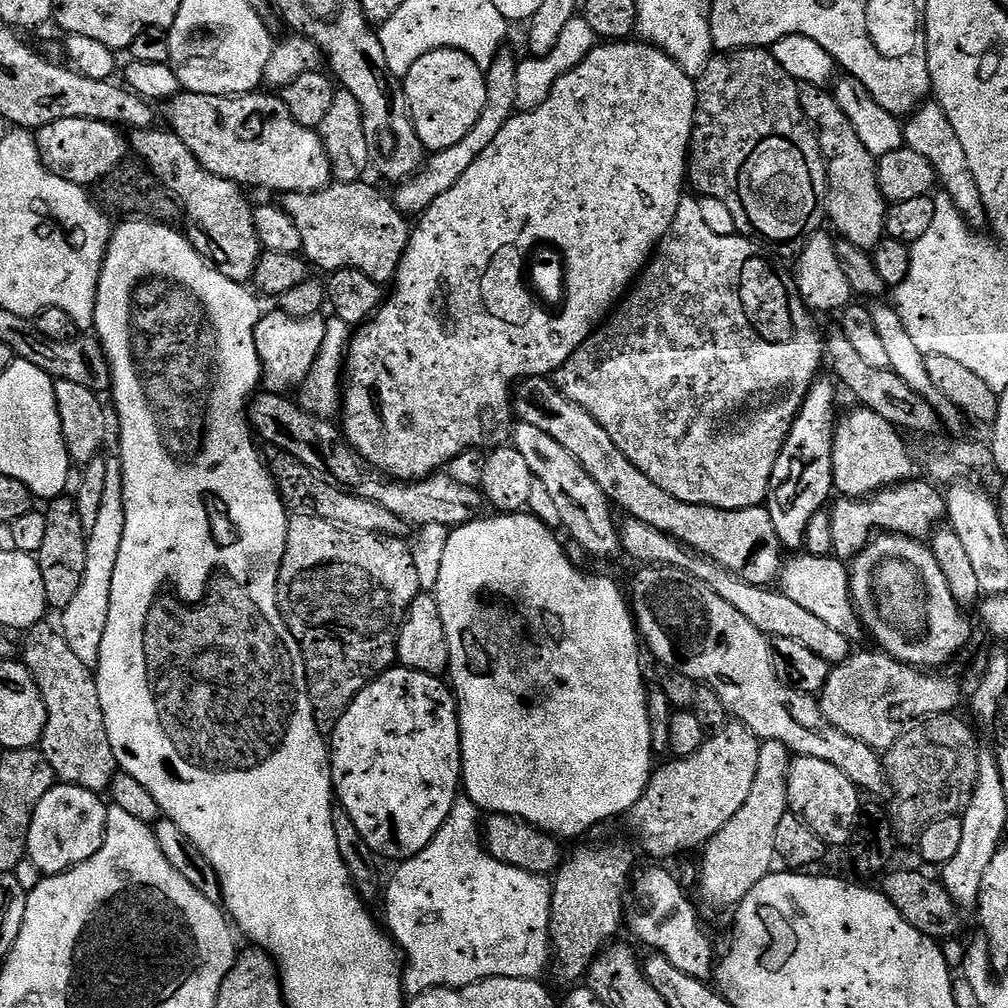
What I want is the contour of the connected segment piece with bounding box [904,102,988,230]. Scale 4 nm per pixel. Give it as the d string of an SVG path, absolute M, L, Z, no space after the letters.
M925 102L907 117L904 124L904 143L907 148L914 150L914 154L922 154L922 158L926 158L926 162L934 166L943 195L952 199L969 228L983 229L988 224L988 211L982 202L982 194L974 182L970 162L966 162L966 149L962 147L954 126L950 126L950 118L946 118L940 104Z

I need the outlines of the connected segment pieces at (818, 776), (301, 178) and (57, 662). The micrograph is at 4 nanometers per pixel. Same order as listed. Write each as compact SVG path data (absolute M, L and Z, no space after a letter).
M796 756L788 765L788 806L791 815L798 817L818 838L824 840L825 845L844 844L851 845L852 836L856 832L856 824L860 821L860 809L862 807L862 793L859 788L838 770L830 762L822 762L822 758L806 758L805 756Z
M183 90L171 96L162 108L162 120L165 125L210 170L222 178L232 180L241 186L269 188L272 192L322 192L333 183L332 163L319 131L294 122L294 114L286 110L279 95L267 96L264 90L247 92L244 96L215 96L214 94L194 94Z
M41 622L27 629L24 648L22 644L22 663L30 670L42 694L42 702L46 702L48 725L38 747L46 762L50 762L59 783L107 793L118 765L114 750L110 750L110 734L104 725L95 671L88 668L86 662L81 662L74 650L70 650L70 642L66 642L63 631L56 629L55 632L46 625Z

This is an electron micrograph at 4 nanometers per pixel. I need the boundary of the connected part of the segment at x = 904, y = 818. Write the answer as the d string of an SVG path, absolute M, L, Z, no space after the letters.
M945 714L942 716L929 716L927 720L921 720L913 723L911 727L900 733L898 742L894 742L894 746L890 746L882 756L884 762L884 771L888 774L888 782L890 785L890 796L892 804L890 803L890 815L892 818L892 825L896 827L896 839L901 845L908 844L908 846L915 845L916 841L920 839L922 830L926 830L926 826L930 826L930 822L934 822L943 816L960 816L970 806L970 798L974 794L974 786L978 782L978 762L980 761L980 754L982 751L981 745L976 745L976 736L968 729L968 724L964 720L959 720L959 715Z

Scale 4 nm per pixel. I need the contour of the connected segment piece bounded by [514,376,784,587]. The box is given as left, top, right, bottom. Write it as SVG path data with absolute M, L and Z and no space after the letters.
M531 376L521 381L514 392L514 412L523 423L536 426L538 430L547 432L552 438L561 442L570 454L574 454L594 482L602 487L602 492L606 494L608 500L619 509L621 507L626 510L628 512L626 514L631 519L646 522L647 525L654 526L664 533L670 533L692 551L718 562L723 568L730 570L732 575L738 576L752 585L765 587L773 583L772 580L779 574L784 548L766 506L760 505L758 507L746 507L738 511L726 511L724 508L682 503L680 499L666 493L660 486L654 485L654 482L646 474L642 474L637 466L630 462L626 454L616 446L612 436L593 418L593 415L584 407L578 406L576 402L566 398L555 381L549 377Z

